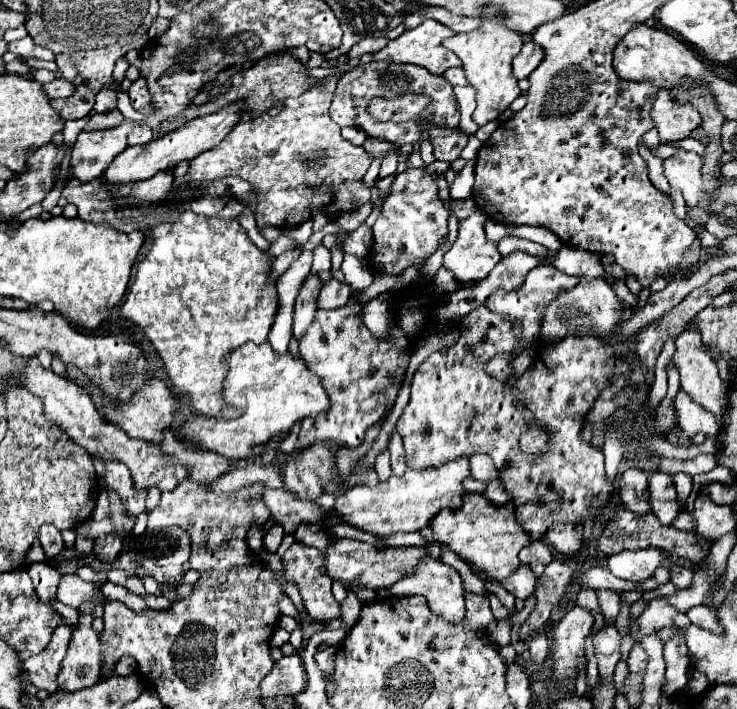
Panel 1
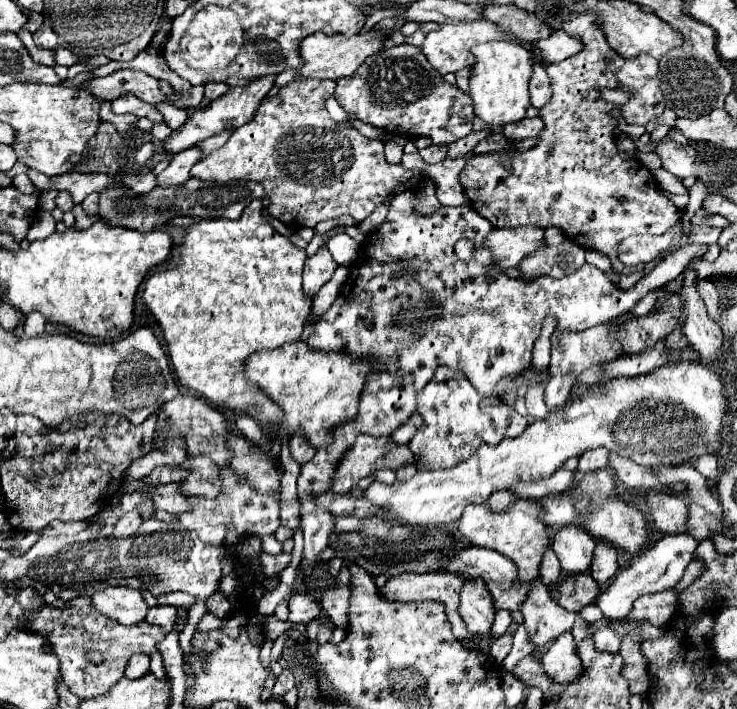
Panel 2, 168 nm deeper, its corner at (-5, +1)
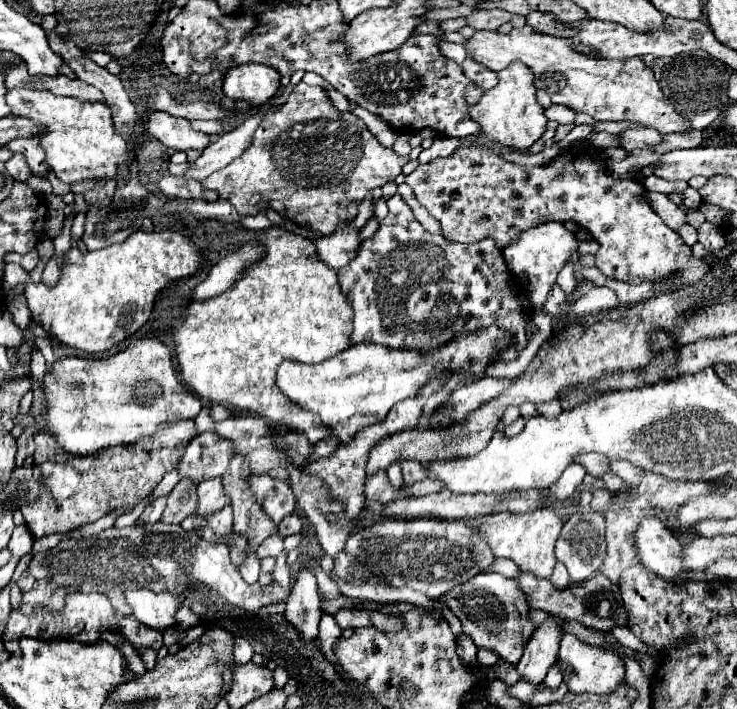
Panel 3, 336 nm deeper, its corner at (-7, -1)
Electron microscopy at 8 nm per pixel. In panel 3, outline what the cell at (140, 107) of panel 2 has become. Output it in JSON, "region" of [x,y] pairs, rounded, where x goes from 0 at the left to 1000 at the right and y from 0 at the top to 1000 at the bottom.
{"region":[[[201,155],[195,161],[195,166],[198,166],[201,189],[209,192],[212,197],[217,197],[228,209],[277,212],[285,200],[285,192],[261,183],[258,172],[252,166],[231,164],[225,158],[212,158],[212,155]]]}

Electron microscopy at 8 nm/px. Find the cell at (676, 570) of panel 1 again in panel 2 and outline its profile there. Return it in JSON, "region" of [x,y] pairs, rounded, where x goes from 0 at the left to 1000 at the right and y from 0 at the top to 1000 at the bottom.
{"region":[[[942,790],[934,801],[931,801],[931,807],[928,807],[928,812],[925,812],[925,818],[915,827],[920,835],[925,835],[934,824],[939,824],[950,810],[955,807],[955,795],[953,793],[947,793],[947,790]]]}

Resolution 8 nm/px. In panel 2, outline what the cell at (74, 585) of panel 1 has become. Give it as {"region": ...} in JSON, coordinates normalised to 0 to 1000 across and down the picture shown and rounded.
{"region":[[[147,827],[130,835],[125,841],[125,855],[168,883],[187,880],[201,866],[201,852],[190,835],[174,827]]]}

